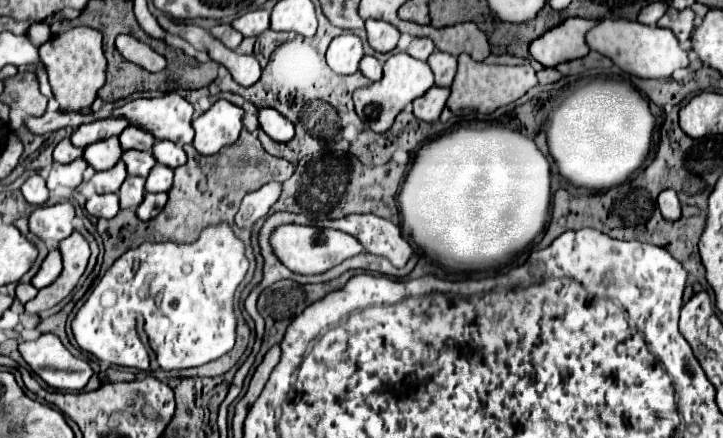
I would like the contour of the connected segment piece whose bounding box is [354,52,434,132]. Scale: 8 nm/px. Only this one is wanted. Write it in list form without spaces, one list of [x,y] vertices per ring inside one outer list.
[[[406,52],[394,54],[384,62],[382,80],[354,92],[356,114],[360,116],[360,120],[364,122],[366,128],[370,128],[374,132],[386,132],[394,124],[394,118],[404,110],[404,106],[414,102],[418,96],[426,94],[432,86],[434,86],[434,72],[428,66],[428,62],[414,60]]]

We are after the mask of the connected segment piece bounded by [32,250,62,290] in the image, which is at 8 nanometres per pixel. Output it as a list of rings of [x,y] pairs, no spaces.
[[[50,250],[50,254],[46,256],[46,260],[42,262],[38,274],[32,278],[32,286],[34,288],[44,288],[44,286],[50,286],[58,274],[62,272],[62,258],[60,258],[60,252],[58,250]]]

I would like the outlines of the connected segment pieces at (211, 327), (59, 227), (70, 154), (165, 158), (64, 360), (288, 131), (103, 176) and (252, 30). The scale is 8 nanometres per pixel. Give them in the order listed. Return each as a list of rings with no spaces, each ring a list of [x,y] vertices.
[[[218,222],[206,226],[196,242],[176,244],[176,242],[144,242],[134,250],[122,254],[110,270],[102,276],[98,286],[92,290],[86,304],[78,310],[72,332],[78,346],[98,360],[108,364],[150,370],[150,354],[146,344],[138,334],[138,316],[142,314],[146,322],[144,330],[148,334],[148,344],[156,354],[156,366],[162,370],[182,370],[202,366],[206,362],[218,360],[228,354],[236,344],[236,314],[234,314],[234,294],[240,282],[246,278],[248,258],[244,242],[234,234],[234,226],[228,222]]]
[[[70,202],[40,206],[28,218],[30,232],[40,236],[48,244],[56,244],[74,232],[74,226],[72,226],[74,216],[76,216],[74,206]]]
[[[64,138],[56,148],[54,148],[54,162],[60,162],[60,164],[66,164],[66,162],[72,162],[76,158],[82,156],[82,148],[76,148],[72,146],[70,138]]]
[[[158,140],[154,144],[154,156],[160,164],[166,164],[170,168],[178,168],[182,164],[186,164],[186,152],[182,150],[182,146],[174,144],[174,142],[166,142],[166,140]]]
[[[42,334],[38,340],[20,342],[18,350],[32,372],[56,390],[82,390],[94,374],[90,364],[72,356],[56,334]]]
[[[262,108],[258,120],[260,120],[260,128],[272,140],[276,140],[276,142],[290,142],[294,138],[294,124],[290,120],[286,120],[286,116],[276,112],[274,108]]]
[[[122,160],[104,172],[96,172],[92,176],[92,182],[96,186],[98,194],[106,194],[106,192],[118,192],[118,188],[122,186],[122,182],[126,180],[126,166],[122,164]]]
[[[264,8],[254,10],[254,12],[246,12],[244,16],[236,18],[232,22],[232,26],[238,32],[242,32],[242,36],[258,36],[264,30],[268,30],[268,26],[270,26],[270,12]]]

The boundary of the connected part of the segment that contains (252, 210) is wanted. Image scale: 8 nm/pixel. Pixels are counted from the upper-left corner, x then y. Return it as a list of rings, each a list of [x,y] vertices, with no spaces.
[[[274,180],[264,184],[260,190],[246,194],[240,204],[240,210],[236,214],[234,224],[240,228],[250,228],[256,220],[268,216],[270,208],[278,202],[280,196],[282,196],[282,184],[274,182]]]

